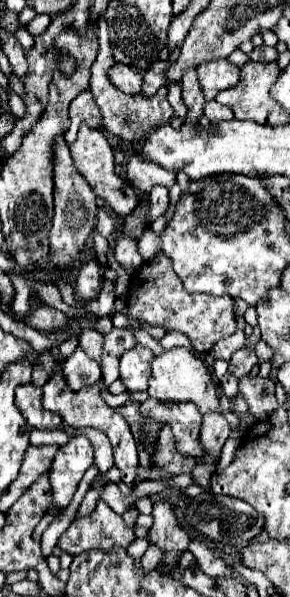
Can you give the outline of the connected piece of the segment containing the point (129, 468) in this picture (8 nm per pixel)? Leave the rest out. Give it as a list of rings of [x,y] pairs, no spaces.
[[[55,372],[51,376],[51,380],[43,386],[43,408],[49,410],[49,412],[55,412],[63,418],[63,422],[71,428],[97,428],[101,432],[107,434],[107,438],[111,440],[113,444],[113,458],[115,458],[115,466],[121,470],[121,482],[127,484],[127,486],[133,486],[135,484],[135,470],[137,470],[137,448],[135,448],[135,440],[129,432],[129,426],[125,424],[125,420],[105,404],[105,400],[101,398],[101,392],[99,392],[99,382],[95,382],[93,386],[89,388],[83,388],[79,392],[73,392],[69,390],[69,386],[65,384],[63,380],[63,374],[61,372]]]

